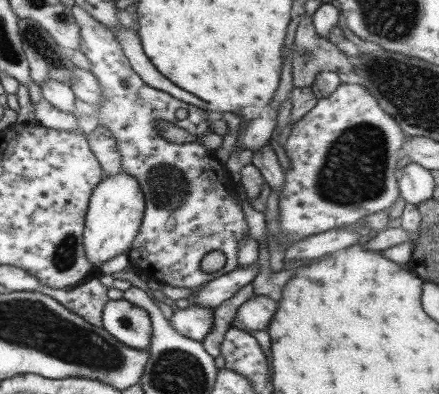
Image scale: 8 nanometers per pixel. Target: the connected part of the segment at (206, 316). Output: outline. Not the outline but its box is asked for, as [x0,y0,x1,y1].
[169,305,213,342]

